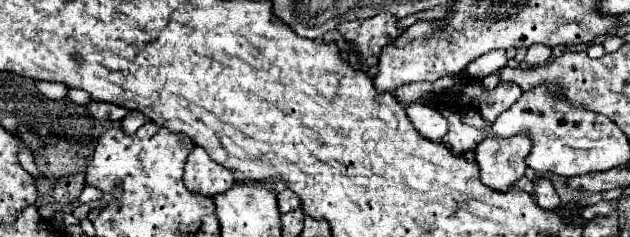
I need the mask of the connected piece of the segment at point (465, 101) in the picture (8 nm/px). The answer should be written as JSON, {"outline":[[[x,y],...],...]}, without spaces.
{"outline":[[[458,74],[456,78],[458,84],[432,94],[426,104],[452,110],[474,108],[486,122],[492,122],[500,112],[508,110],[522,96],[522,90],[512,82],[500,82],[494,90],[484,90],[480,86],[480,80],[476,78],[470,78],[466,74]]]}

